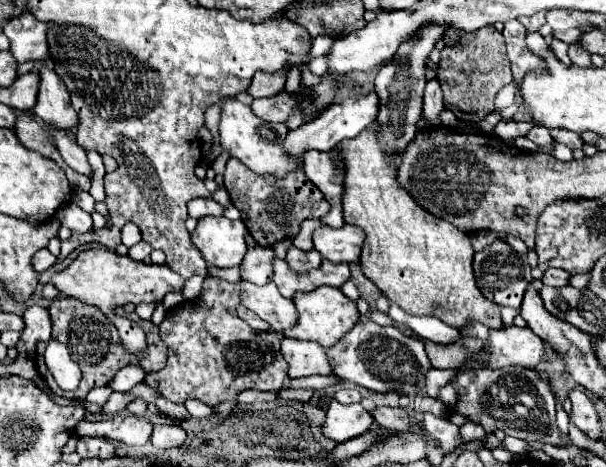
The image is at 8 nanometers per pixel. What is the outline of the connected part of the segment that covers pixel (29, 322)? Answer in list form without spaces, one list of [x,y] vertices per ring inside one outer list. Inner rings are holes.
[[[30,306],[22,318],[24,330],[20,338],[26,346],[26,358],[32,358],[32,354],[36,352],[36,344],[42,340],[50,340],[50,316],[46,314],[46,308]]]

